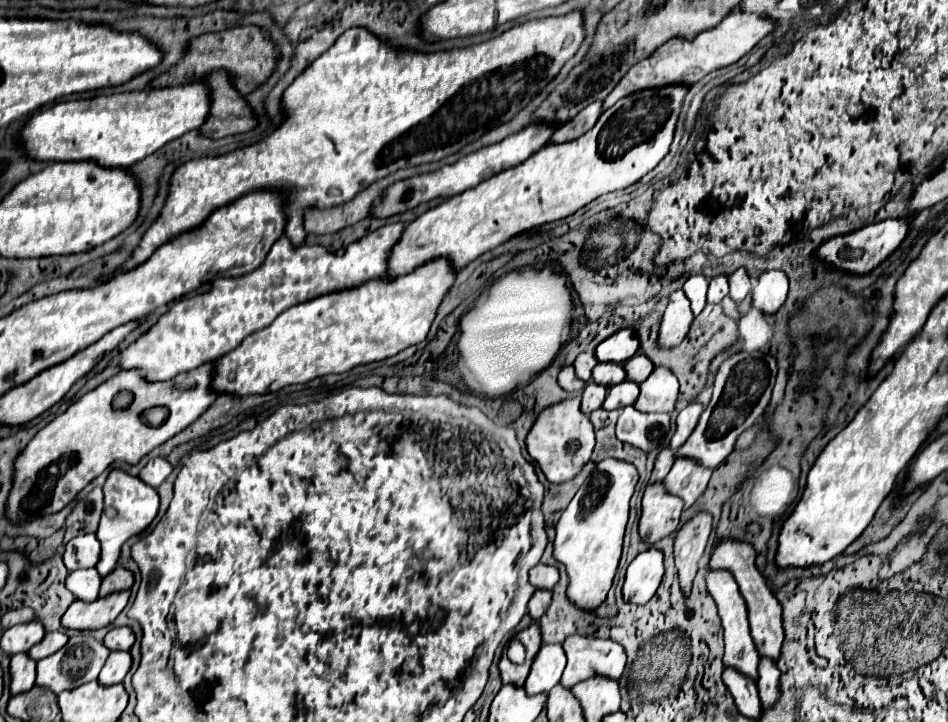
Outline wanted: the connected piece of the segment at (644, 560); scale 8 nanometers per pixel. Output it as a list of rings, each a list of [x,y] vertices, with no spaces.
[[[646,550],[638,554],[628,566],[624,580],[624,600],[630,604],[646,604],[658,590],[660,580],[664,576],[664,562],[660,550]]]

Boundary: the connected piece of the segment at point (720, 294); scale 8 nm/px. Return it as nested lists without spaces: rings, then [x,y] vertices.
[[[724,274],[714,276],[708,288],[708,304],[720,304],[726,294],[728,294],[728,278]]]

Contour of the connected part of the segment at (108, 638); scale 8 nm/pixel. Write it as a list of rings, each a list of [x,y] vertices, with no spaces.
[[[112,628],[104,636],[104,646],[108,650],[130,650],[134,644],[134,632],[130,628]]]

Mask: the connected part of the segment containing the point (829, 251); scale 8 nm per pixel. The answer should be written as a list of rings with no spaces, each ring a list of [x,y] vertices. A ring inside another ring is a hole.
[[[912,214],[912,216],[890,218],[890,220],[884,220],[884,222],[878,222],[878,224],[864,226],[858,232],[852,232],[852,234],[846,234],[846,236],[838,236],[838,238],[832,238],[832,240],[824,242],[818,248],[816,254],[822,260],[834,264],[840,270],[848,270],[848,272],[854,272],[854,274],[868,274],[870,270],[874,270],[880,262],[884,262],[904,242],[904,238],[908,236],[908,232],[912,230],[914,218],[916,216]]]

